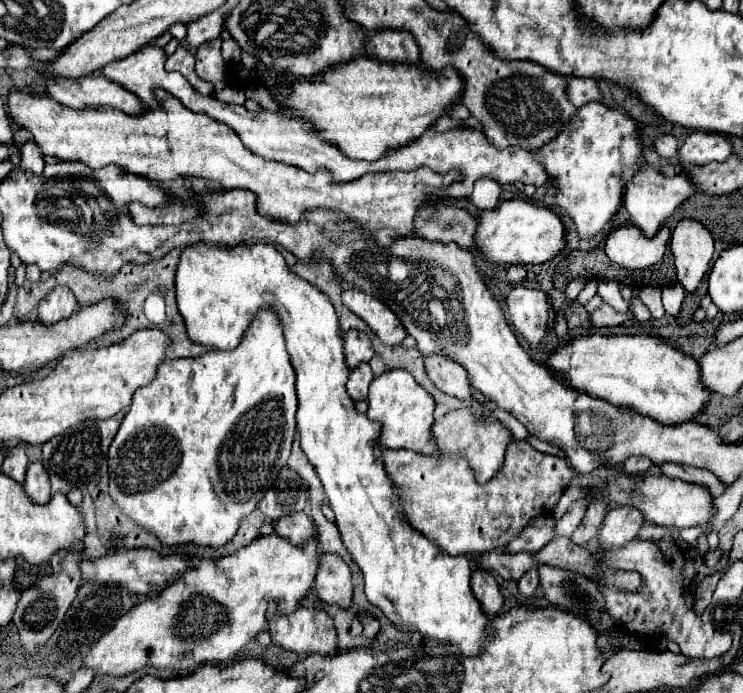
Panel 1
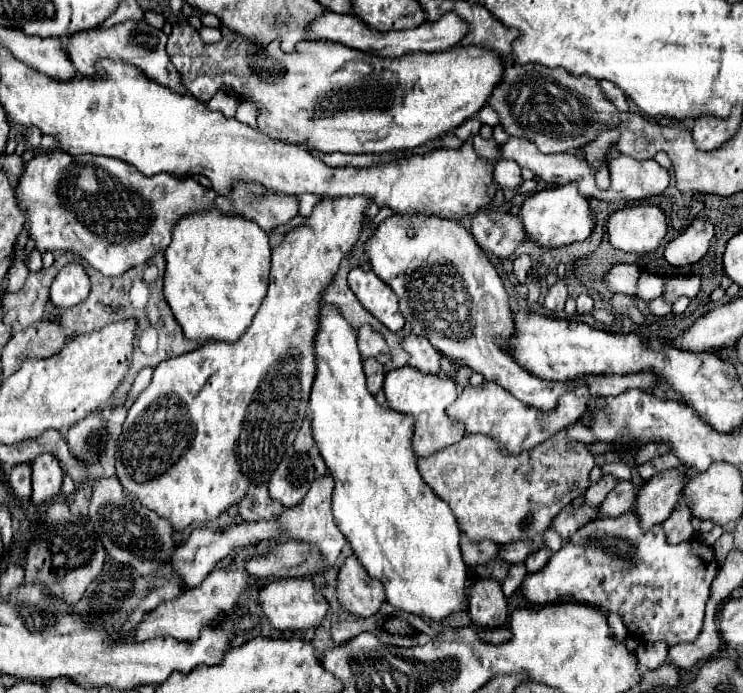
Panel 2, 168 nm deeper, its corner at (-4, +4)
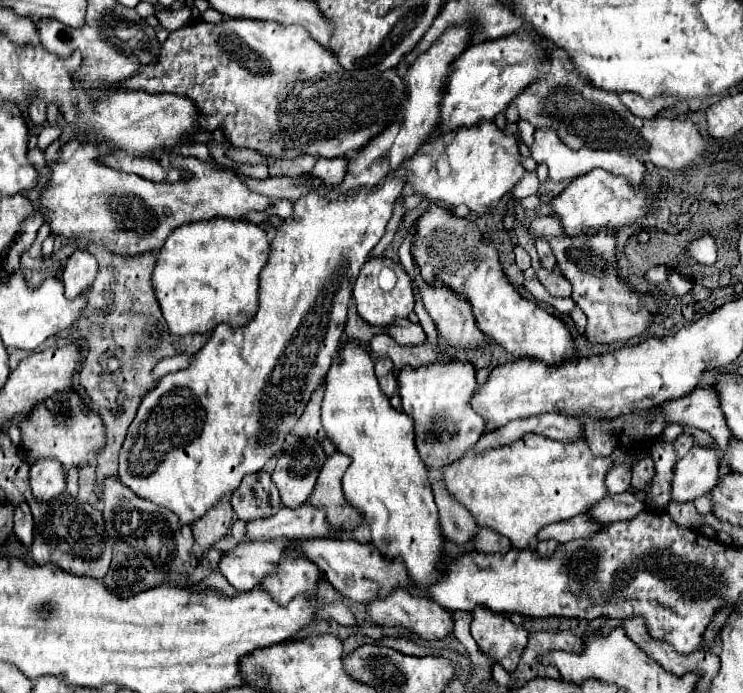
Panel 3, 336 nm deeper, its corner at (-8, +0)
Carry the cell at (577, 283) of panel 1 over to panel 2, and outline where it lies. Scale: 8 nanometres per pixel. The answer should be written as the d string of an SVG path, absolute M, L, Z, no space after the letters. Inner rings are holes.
M615 264L605 274L603 282L613 293L634 296L637 291L639 268L635 264Z

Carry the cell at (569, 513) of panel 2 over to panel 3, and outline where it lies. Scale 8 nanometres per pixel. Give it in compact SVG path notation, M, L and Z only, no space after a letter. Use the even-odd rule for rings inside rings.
M623 492L623 494L613 494L607 496L605 500L601 500L597 506L593 506L589 510L589 514L601 522L601 524L613 524L619 520L629 520L635 518L637 514L641 514L645 510L645 502L639 500L635 494L631 492Z

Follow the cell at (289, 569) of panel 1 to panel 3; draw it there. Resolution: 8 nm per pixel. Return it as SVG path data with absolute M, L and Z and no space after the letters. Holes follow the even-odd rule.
M335 452L333 456L327 458L323 464L315 490L309 498L309 504L315 508L325 508L329 522L333 526L343 526L345 530L355 530L363 518L359 510L353 510L343 496L341 490L341 478L349 466L349 458L341 452Z

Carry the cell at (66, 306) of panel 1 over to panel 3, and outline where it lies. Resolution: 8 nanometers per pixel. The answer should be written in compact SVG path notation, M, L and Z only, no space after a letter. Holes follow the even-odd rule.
M75 250L65 268L63 268L63 284L65 284L65 296L75 298L83 292L87 292L97 276L97 260L87 250Z

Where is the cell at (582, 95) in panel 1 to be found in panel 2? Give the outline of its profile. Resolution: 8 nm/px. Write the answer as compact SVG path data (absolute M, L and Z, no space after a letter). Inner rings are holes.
M599 80L599 86L601 86L603 94L609 98L609 102L611 102L619 112L627 112L627 110L629 110L629 106L627 106L627 96L625 96L615 84L611 84L611 82L607 82L607 80Z

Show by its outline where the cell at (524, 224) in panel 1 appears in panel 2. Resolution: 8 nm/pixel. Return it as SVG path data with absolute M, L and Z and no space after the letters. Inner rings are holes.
M565 184L557 188L545 188L541 192L529 194L519 210L519 220L525 228L527 242L541 248L563 248L573 242L585 240L593 230L593 214L589 202L577 192L575 184Z

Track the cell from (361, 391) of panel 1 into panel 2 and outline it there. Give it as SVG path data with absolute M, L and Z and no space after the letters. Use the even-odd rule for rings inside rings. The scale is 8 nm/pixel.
M369 358L363 362L363 370L365 370L365 378L367 378L367 388L371 394L377 394L383 388L383 380L385 380L385 366L379 364L377 360Z

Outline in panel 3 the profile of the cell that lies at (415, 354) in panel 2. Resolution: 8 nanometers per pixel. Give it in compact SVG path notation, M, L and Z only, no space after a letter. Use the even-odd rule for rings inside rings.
M397 318L397 322L385 326L385 332L389 336L393 336L399 344L421 344L425 340L423 328L415 322L411 322L409 318L405 318L405 320Z

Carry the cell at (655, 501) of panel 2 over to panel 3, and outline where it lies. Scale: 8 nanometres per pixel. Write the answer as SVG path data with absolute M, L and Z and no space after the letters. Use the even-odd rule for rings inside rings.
M693 446L675 466L671 498L677 502L695 500L713 490L719 482L719 456L713 446Z

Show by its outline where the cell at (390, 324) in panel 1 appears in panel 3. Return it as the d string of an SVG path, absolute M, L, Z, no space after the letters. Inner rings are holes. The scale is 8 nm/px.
M369 258L355 282L355 288L353 288L353 298L355 298L355 306L357 306L357 312L359 316L373 324L373 326L387 326L389 322L393 322L395 318L407 318L409 312L413 312L413 286L411 286L411 278L407 276L407 272L401 268L399 262L393 262L391 258ZM383 266L391 266L397 274L397 284L391 292L385 292L379 288L377 284L377 276L379 276L379 270Z

